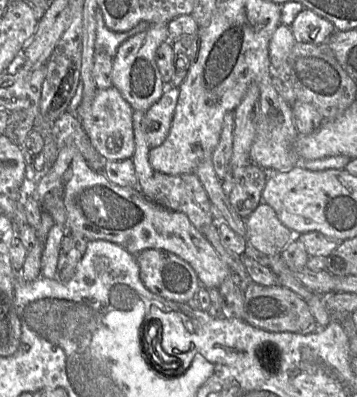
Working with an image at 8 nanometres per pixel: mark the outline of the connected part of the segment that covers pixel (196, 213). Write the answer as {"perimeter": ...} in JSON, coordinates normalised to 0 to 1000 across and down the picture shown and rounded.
{"perimeter":[[[373,287],[373,327],[378,353],[378,383],[370,395],[378,416],[378,436],[387,451],[387,474],[398,489],[431,511],[482,531],[510,534],[524,542],[532,559],[563,584],[563,579],[605,557],[597,542],[594,514],[583,491],[543,436],[471,441],[431,428],[417,411],[420,370],[412,360],[409,332],[392,315],[392,300],[406,292]]]}

